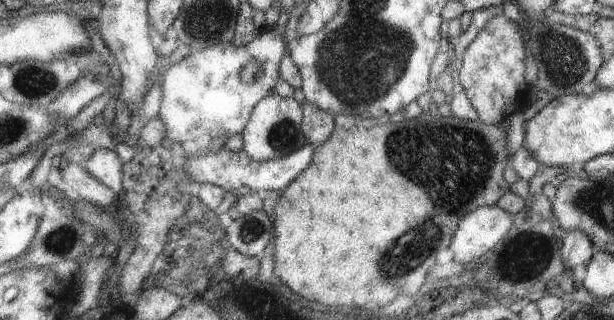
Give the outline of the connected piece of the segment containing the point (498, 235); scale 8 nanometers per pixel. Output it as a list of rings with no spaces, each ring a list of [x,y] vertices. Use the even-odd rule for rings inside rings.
[[[495,204],[475,208],[460,219],[446,250],[458,264],[476,260],[500,242],[510,222],[512,214]]]

